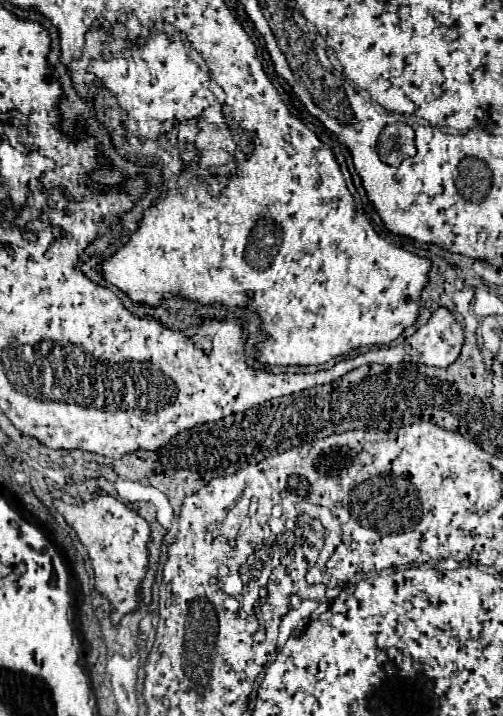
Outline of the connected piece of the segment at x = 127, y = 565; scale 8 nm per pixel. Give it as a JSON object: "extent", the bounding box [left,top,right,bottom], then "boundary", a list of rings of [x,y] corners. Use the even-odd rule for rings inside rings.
{"extent":[54,490,150,626],"boundary":[[[96,490],[96,496],[88,502],[80,504],[66,504],[60,498],[54,500],[56,510],[64,516],[64,520],[74,528],[78,540],[84,544],[94,570],[94,590],[100,592],[110,604],[110,620],[114,626],[142,606],[140,598],[140,584],[148,572],[148,542],[150,542],[150,526],[148,522],[116,500],[114,496]]]}

